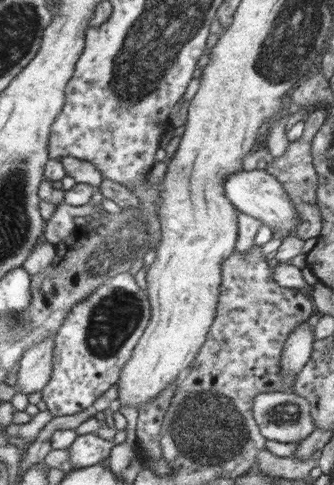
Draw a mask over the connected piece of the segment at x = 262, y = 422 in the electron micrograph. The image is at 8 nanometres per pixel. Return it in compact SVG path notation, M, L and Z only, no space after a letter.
M293 392L260 393L252 410L260 433L270 441L298 443L316 429L308 400Z

